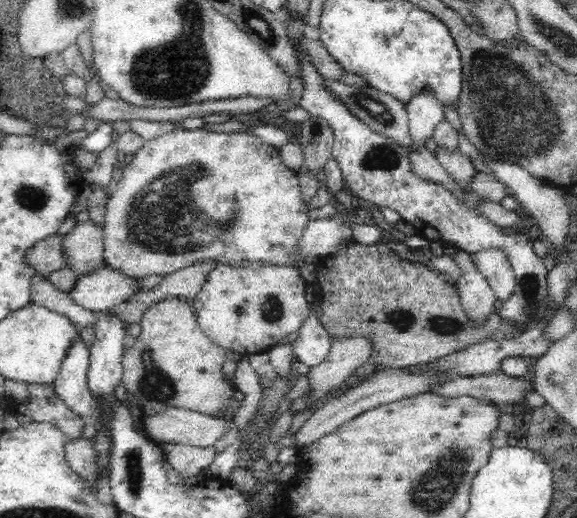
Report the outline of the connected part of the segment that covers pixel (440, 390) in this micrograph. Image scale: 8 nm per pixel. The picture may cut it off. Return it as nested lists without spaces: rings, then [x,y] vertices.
[[[503,371],[492,375],[481,375],[478,377],[455,377],[449,378],[446,382],[434,384],[426,392],[439,394],[442,397],[470,396],[480,398],[483,401],[493,402],[495,405],[513,404],[523,400],[525,392],[533,391],[532,381],[529,379],[513,378],[507,376]]]

